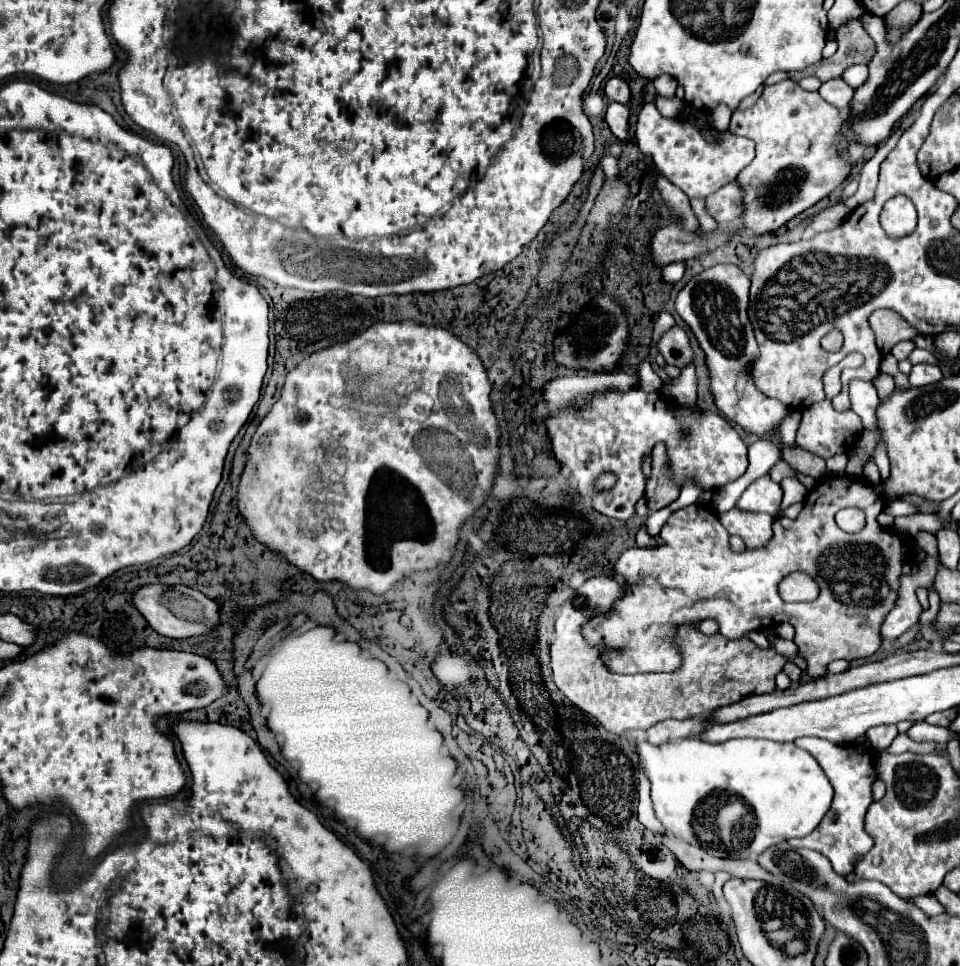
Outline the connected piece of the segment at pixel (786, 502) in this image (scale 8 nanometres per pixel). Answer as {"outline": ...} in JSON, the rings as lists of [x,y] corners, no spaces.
{"outline":[[[785,478],[780,485],[784,495],[777,513],[779,517],[782,516],[786,508],[795,503],[803,502],[808,495],[808,490],[796,478]]]}

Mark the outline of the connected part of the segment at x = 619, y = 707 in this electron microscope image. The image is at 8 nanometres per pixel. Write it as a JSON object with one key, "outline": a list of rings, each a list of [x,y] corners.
{"outline":[[[599,575],[596,578],[590,578],[584,586],[580,586],[576,590],[574,598],[570,598],[562,606],[560,616],[556,620],[556,638],[554,638],[552,650],[550,650],[556,686],[580,710],[594,716],[608,732],[612,732],[616,736],[622,736],[628,730],[638,730],[638,728],[648,730],[656,722],[662,722],[662,720],[668,720],[668,718],[684,720],[684,718],[712,714],[716,708],[734,704],[740,698],[776,690],[774,678],[786,664],[784,656],[780,656],[774,650],[762,650],[756,644],[752,644],[748,638],[730,640],[730,638],[724,638],[722,634],[706,636],[698,630],[698,626],[680,626],[680,634],[676,634],[676,646],[680,646],[680,654],[682,654],[680,670],[674,670],[674,672],[668,672],[668,674],[632,674],[632,676],[612,674],[610,670],[604,670],[604,662],[600,662],[600,654],[596,654],[596,650],[592,650],[584,642],[584,636],[580,634],[580,630],[584,628],[584,622],[588,622],[588,618],[596,618],[596,614],[604,614],[604,610],[608,610],[608,606],[612,606],[612,602],[616,602],[624,596],[630,588],[630,586],[612,575]]]}

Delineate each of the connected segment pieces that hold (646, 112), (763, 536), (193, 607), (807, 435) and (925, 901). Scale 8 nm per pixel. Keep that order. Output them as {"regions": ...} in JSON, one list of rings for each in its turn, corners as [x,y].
{"regions":[[[[646,104],[638,116],[636,128],[638,146],[644,154],[652,156],[656,168],[676,184],[688,198],[706,198],[714,194],[724,184],[736,180],[742,168],[746,168],[754,158],[754,142],[748,138],[740,138],[730,134],[728,130],[722,134],[720,144],[708,144],[704,134],[696,126],[690,126],[684,120],[664,118],[654,104]]],[[[734,507],[718,514],[718,518],[730,536],[740,536],[744,540],[746,548],[762,546],[768,538],[772,538],[770,522],[774,522],[774,518],[768,514],[752,514]]],[[[162,584],[144,586],[134,594],[134,604],[142,612],[142,616],[148,620],[148,624],[158,634],[168,636],[168,638],[202,636],[202,634],[212,632],[220,624],[218,604],[214,600],[210,600],[208,596],[204,596],[202,592],[192,590],[188,586],[166,586],[166,596],[164,596],[164,586]]],[[[822,400],[822,402],[816,402],[812,404],[808,410],[804,410],[804,420],[798,428],[798,434],[796,434],[796,444],[802,446],[804,450],[820,456],[820,458],[830,458],[834,454],[840,454],[840,452],[848,452],[858,436],[862,434],[862,422],[860,418],[848,410],[848,412],[836,412],[830,404],[830,400]]],[[[930,894],[930,896],[918,896],[912,900],[918,908],[922,908],[926,914],[930,916],[938,916],[944,912],[944,906],[940,906],[940,902],[936,902],[936,898]]]]}

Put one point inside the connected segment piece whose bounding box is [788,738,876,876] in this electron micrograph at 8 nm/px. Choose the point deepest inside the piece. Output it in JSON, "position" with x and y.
{"position":[840,837]}

